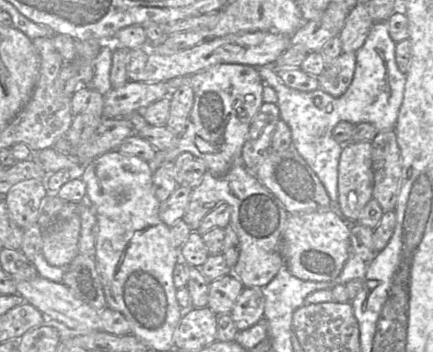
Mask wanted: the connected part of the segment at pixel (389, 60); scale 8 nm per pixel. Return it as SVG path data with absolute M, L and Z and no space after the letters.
M388 21L375 22L363 46L356 51L353 80L347 91L339 97L333 97L320 88L311 92L290 88L282 82L272 66L257 67L264 82L263 101L278 105L281 119L291 129L293 146L323 183L332 208L337 211L338 168L343 145L334 140L332 130L341 121L355 125L371 123L378 133L394 129L406 84L406 74L399 70L396 63L396 44L389 35Z

